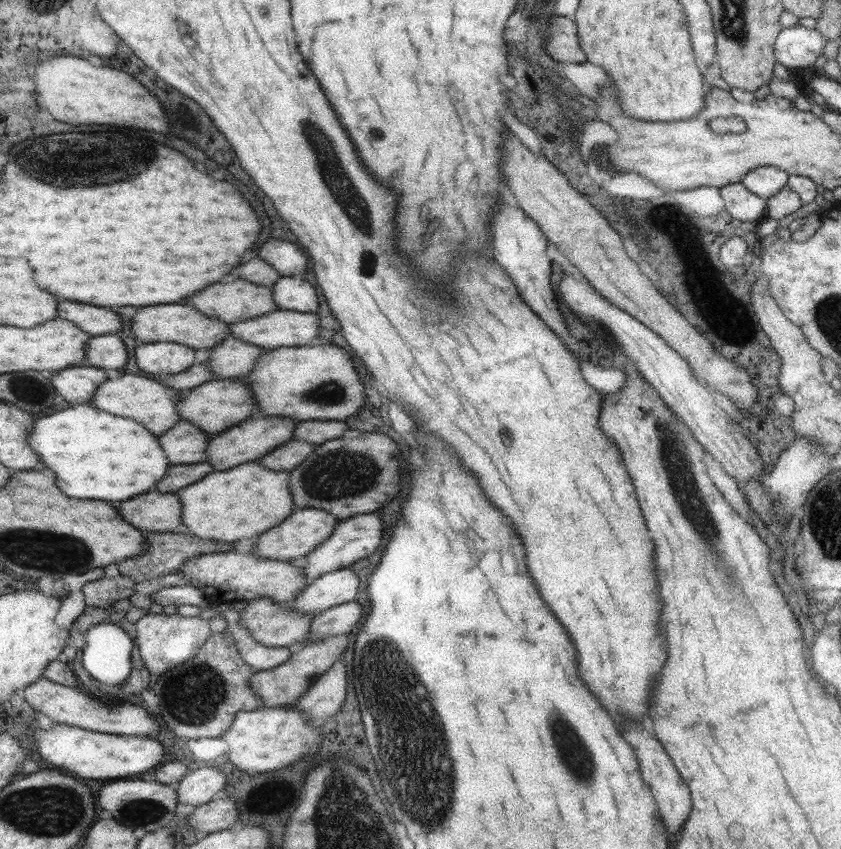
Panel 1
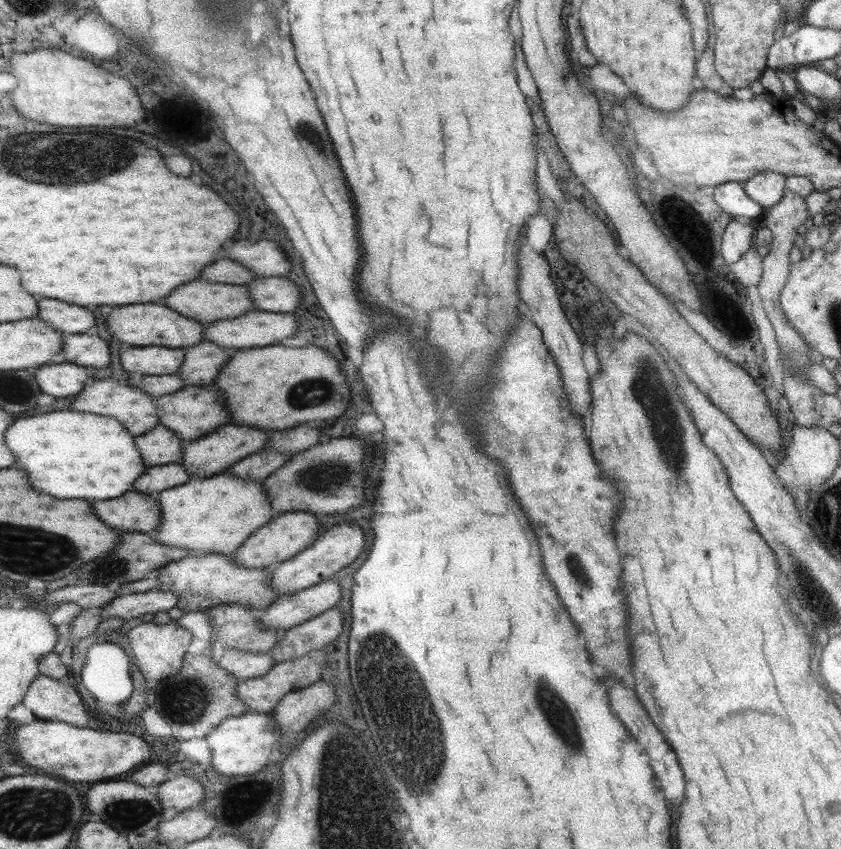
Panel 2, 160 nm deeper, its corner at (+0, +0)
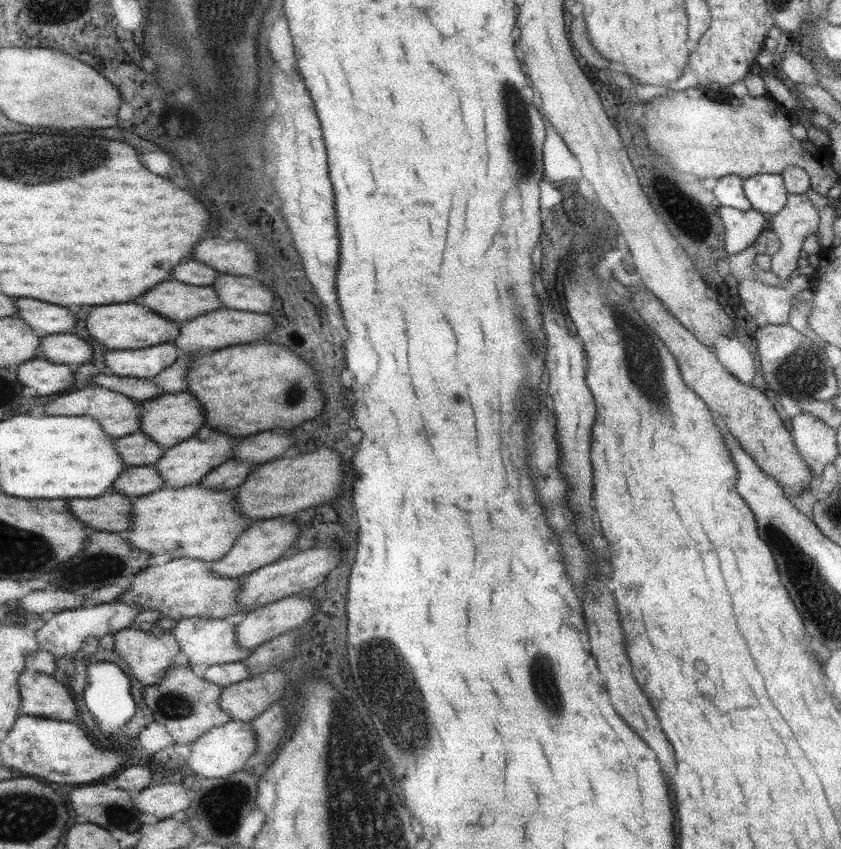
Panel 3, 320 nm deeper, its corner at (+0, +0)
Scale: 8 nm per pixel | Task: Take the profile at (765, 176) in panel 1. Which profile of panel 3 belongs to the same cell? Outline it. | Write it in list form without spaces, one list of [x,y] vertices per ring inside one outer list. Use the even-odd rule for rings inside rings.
[[[754,174],[743,179],[742,189],[751,209],[772,215],[783,208],[788,194],[780,174]]]

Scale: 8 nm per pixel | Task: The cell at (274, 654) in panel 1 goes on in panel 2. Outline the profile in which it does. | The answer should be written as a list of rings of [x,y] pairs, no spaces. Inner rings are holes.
[[[235,649],[223,650],[217,663],[221,670],[240,680],[263,676],[275,664],[269,652],[253,654]]]

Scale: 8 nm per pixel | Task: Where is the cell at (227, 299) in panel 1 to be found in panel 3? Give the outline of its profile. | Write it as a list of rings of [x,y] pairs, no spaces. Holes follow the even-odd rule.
[[[175,280],[157,282],[133,302],[178,324],[223,307],[212,286],[185,286]]]

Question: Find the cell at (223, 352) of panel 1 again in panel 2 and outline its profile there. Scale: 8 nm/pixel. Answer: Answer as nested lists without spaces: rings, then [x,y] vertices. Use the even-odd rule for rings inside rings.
[[[199,341],[193,346],[183,348],[184,357],[176,375],[185,385],[203,386],[211,383],[219,372],[219,366],[227,360],[236,349],[215,346],[212,342]]]

